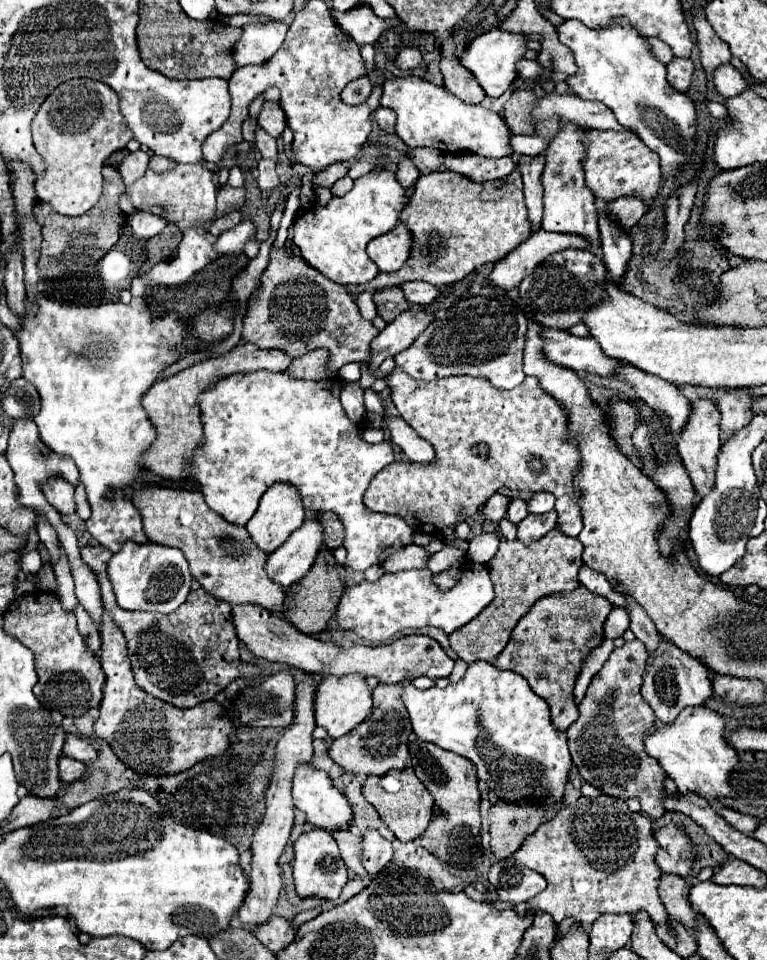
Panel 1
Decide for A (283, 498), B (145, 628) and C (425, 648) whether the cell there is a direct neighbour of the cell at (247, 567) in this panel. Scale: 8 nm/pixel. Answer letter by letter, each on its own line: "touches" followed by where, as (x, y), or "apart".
A: touches (255, 542)
B: touches (215, 596)
C: touches (252, 603)

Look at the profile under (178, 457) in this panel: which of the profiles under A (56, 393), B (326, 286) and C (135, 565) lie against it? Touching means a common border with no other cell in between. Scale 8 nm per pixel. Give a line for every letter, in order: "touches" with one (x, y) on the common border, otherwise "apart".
A: touches (149, 420)
B: touches (269, 349)
C: apart

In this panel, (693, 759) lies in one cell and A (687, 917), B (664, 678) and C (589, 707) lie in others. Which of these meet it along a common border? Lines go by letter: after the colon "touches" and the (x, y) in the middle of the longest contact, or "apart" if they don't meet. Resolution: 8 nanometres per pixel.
A: apart
B: touches (678, 714)
C: touches (652, 756)

